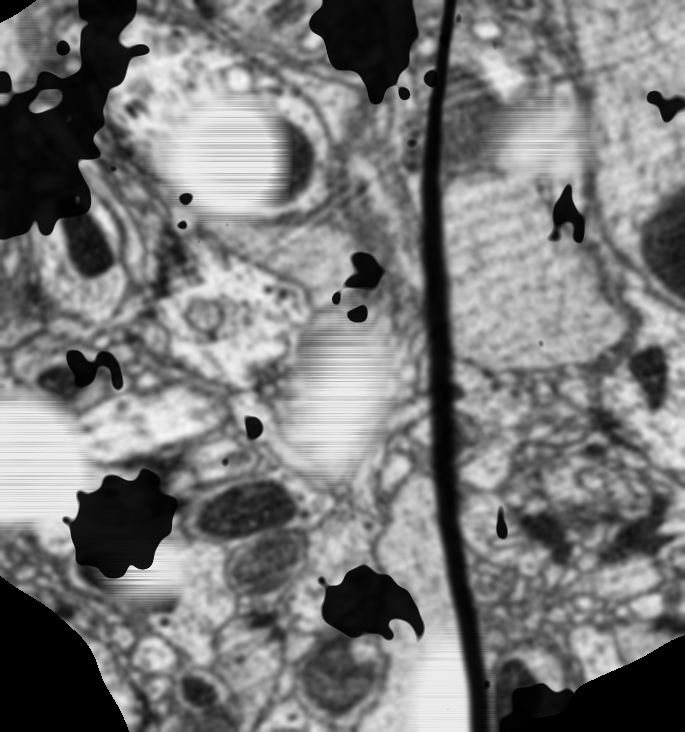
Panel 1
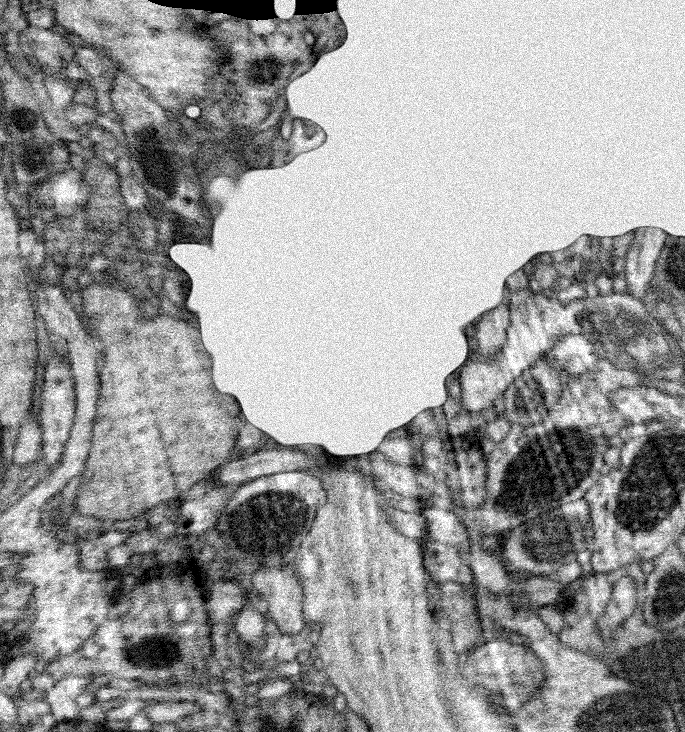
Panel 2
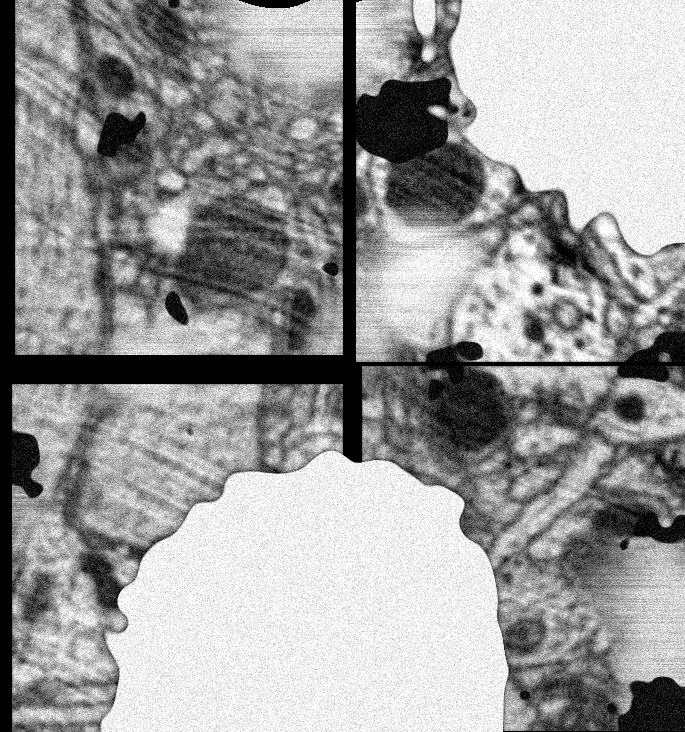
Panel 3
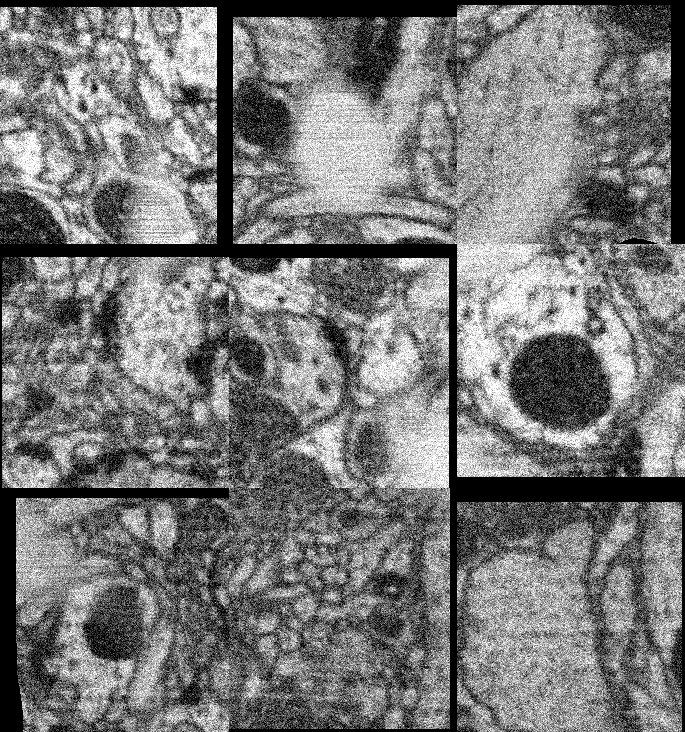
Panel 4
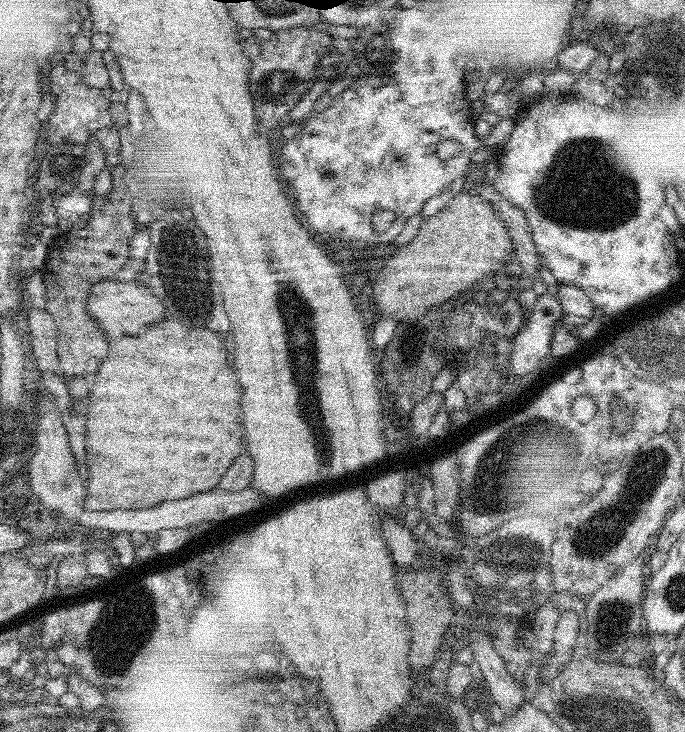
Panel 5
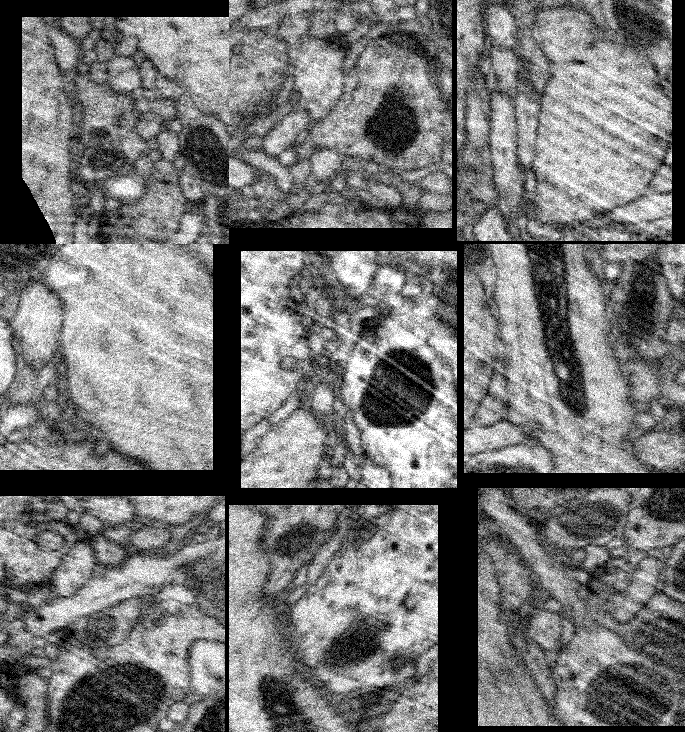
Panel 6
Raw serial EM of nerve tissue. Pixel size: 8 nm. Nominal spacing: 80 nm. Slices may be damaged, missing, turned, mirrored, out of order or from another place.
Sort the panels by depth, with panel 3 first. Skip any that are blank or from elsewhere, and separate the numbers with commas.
3, 1, 4, 2, 6, 5

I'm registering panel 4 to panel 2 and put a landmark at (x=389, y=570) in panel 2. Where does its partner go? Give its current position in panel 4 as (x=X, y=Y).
(x=505, y=73)

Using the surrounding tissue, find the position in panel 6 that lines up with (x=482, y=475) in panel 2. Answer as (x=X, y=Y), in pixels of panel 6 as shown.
(x=35, y=695)

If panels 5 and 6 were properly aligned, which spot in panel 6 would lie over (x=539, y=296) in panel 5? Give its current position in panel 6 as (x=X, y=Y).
(x=83, y=522)

